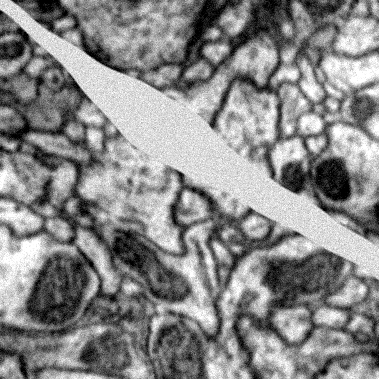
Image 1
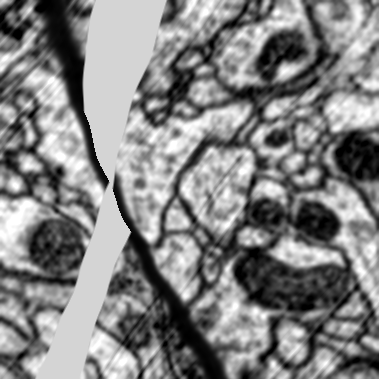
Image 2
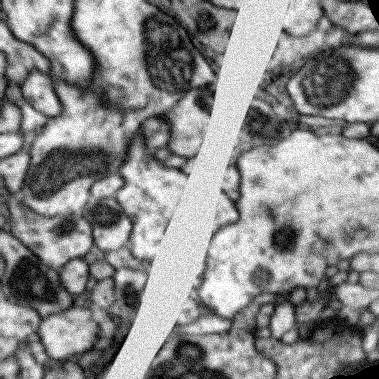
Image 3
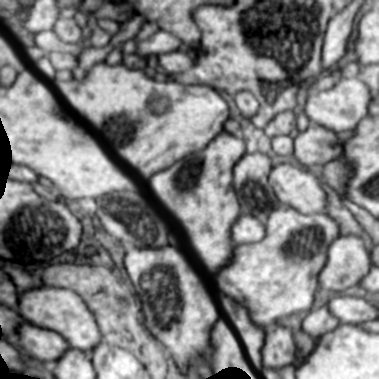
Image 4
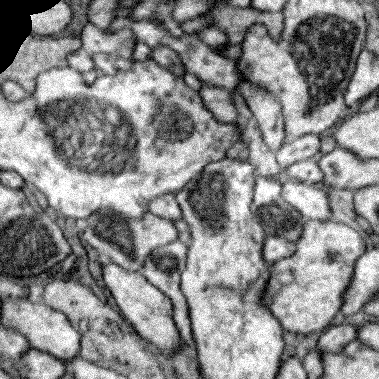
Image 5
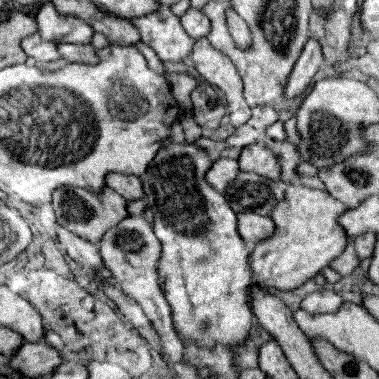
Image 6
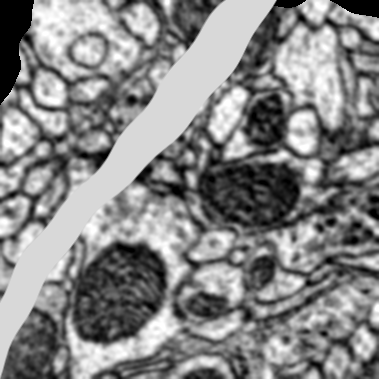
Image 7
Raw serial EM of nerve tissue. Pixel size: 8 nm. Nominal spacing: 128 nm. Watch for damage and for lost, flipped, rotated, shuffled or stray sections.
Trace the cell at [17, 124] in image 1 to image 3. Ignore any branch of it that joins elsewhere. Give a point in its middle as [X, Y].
[305, 202]

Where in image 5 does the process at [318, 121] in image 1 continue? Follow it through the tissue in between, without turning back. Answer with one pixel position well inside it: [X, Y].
[309, 173]

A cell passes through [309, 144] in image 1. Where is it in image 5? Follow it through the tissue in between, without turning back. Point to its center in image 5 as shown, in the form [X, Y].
[344, 170]

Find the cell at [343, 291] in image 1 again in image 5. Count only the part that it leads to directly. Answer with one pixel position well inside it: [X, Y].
[372, 270]

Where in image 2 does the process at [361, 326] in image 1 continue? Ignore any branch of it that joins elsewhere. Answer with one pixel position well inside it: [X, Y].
[373, 344]

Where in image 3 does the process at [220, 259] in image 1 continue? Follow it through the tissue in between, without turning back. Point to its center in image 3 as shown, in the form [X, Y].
[156, 134]

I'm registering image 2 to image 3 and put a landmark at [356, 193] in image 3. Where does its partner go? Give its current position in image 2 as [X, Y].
[60, 128]

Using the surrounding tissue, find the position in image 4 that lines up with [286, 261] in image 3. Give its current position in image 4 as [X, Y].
[125, 110]

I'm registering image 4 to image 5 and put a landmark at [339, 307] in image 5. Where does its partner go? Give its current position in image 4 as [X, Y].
[325, 285]

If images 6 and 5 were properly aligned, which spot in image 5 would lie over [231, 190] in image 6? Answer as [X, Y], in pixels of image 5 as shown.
[266, 216]

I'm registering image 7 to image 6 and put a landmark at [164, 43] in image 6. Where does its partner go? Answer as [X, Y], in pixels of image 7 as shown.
[63, 133]

